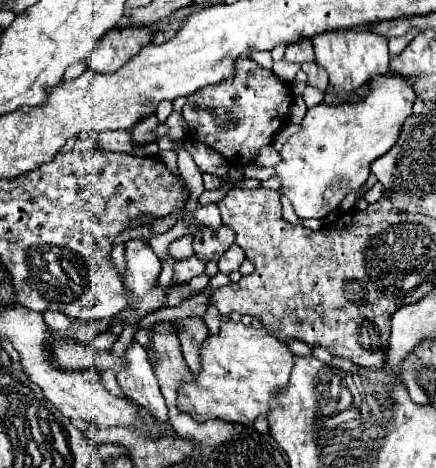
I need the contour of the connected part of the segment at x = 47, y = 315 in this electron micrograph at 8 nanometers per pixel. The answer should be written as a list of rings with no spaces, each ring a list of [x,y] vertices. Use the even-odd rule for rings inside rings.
[[[44,312],[42,314],[44,316],[44,322],[46,324],[50,324],[50,330],[52,332],[68,332],[70,330],[70,326],[72,326],[72,320],[66,316],[66,314],[62,314],[62,312]]]

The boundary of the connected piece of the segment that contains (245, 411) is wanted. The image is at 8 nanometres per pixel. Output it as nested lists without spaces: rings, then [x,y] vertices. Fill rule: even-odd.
[[[222,322],[218,336],[208,336],[202,346],[200,374],[192,374],[192,380],[178,392],[178,408],[190,412],[194,420],[206,422],[222,418],[226,422],[254,424],[258,416],[270,414],[270,400],[278,398],[286,388],[288,374],[294,366],[296,354],[286,342],[272,336],[266,326],[254,328],[242,322]]]

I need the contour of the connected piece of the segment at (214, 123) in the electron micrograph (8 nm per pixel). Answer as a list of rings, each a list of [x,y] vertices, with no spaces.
[[[242,58],[242,62],[238,62],[238,74],[230,78],[230,82],[220,82],[218,86],[206,86],[206,90],[198,90],[198,94],[192,94],[188,98],[182,114],[188,124],[190,138],[204,142],[206,146],[216,150],[230,162],[236,160],[236,166],[244,166],[254,160],[254,156],[262,146],[272,144],[274,134],[288,122],[290,102],[292,102],[290,90],[282,80],[276,78],[274,72],[264,70],[260,64],[256,64],[250,58]]]

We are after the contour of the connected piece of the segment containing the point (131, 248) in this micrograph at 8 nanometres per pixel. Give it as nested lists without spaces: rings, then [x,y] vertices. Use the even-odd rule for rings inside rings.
[[[142,238],[126,242],[126,268],[122,284],[134,298],[146,296],[160,276],[160,260]]]

